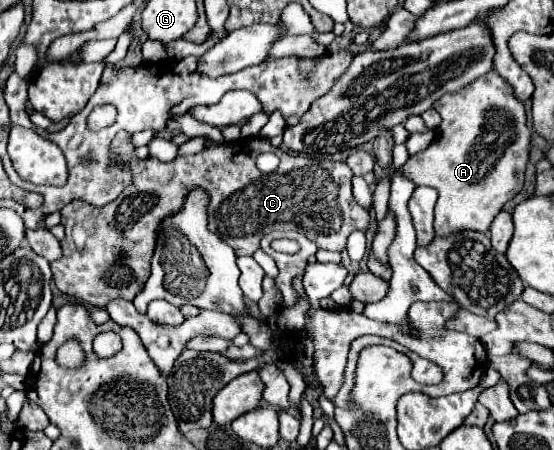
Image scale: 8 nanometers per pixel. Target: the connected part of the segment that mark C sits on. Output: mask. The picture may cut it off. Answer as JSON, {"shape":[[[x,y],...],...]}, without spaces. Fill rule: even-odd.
{"shape":[[[121,131],[111,144],[112,158],[118,158],[122,164],[134,168],[134,184],[118,196],[106,208],[90,208],[76,200],[62,208],[62,226],[66,230],[66,238],[62,240],[64,256],[50,264],[52,278],[56,288],[62,294],[68,294],[84,304],[92,304],[104,308],[114,298],[134,300],[134,296],[144,288],[150,276],[150,258],[154,252],[154,236],[162,216],[176,212],[182,206],[186,188],[202,186],[208,190],[212,202],[208,208],[208,226],[216,232],[228,246],[234,248],[236,254],[254,254],[260,238],[272,230],[296,230],[316,242],[318,248],[342,252],[346,248],[346,238],[354,230],[368,228],[368,212],[354,200],[352,196],[352,172],[344,162],[334,160],[314,160],[306,156],[294,156],[284,148],[274,148],[264,138],[240,138],[228,144],[214,144],[206,140],[206,150],[200,154],[176,158],[172,162],[160,162],[158,158],[138,158],[135,146],[130,142],[131,134]],[[262,152],[274,152],[280,158],[280,166],[272,174],[264,174],[256,168],[256,156]]]}

